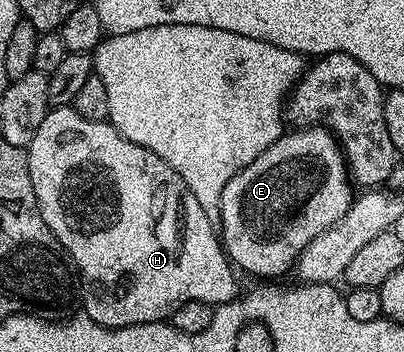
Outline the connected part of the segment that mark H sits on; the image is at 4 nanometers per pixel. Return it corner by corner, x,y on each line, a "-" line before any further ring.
73,107
51,108
28,147
28,167
32,175
32,187
36,191
40,215
44,223
48,223
52,235
56,235
56,239
66,250
80,278
80,305
81,308
82,305
86,308
83,309
85,316
91,317
96,323
109,329
119,329
129,325
143,325
149,321
166,321
173,318
174,312
189,301
199,301
217,307
235,300
237,293
234,292
238,289
237,283
234,282
235,270
232,268
230,258
226,256
226,250
222,248
219,230
215,222
208,219
204,207
200,207
196,195
186,185
186,180
181,173
168,167
168,163
164,163
160,155
152,155
148,147
140,147
132,143
132,139
120,135
109,120
84,119

